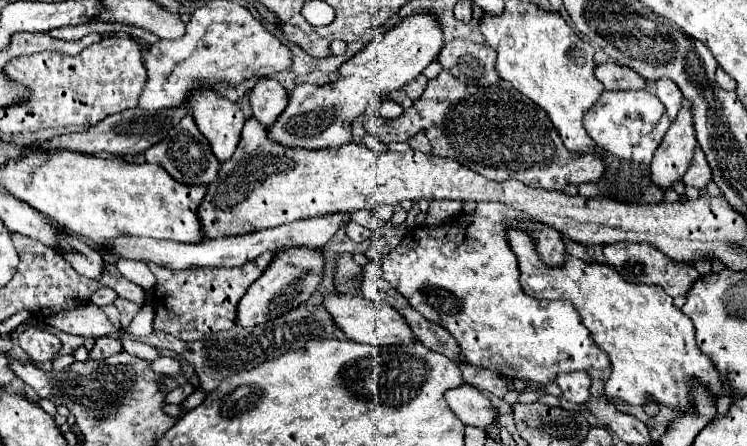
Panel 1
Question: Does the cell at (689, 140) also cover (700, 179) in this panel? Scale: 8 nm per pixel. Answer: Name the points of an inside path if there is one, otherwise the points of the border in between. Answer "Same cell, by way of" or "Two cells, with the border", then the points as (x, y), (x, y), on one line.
Two cells, with the border (682, 181), (682, 178), (685, 176), (686, 170), (690, 167), (692, 158), (694, 157), (694, 152), (696, 151), (696, 148), (699, 147)

